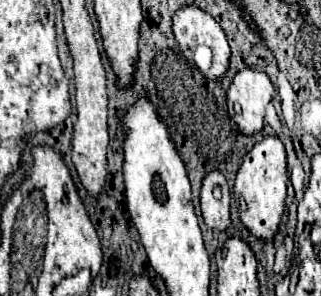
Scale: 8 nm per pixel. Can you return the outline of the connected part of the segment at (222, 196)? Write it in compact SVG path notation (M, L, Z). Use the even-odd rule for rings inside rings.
M208 172L204 176L200 202L206 226L226 230L230 224L230 188L222 172Z

